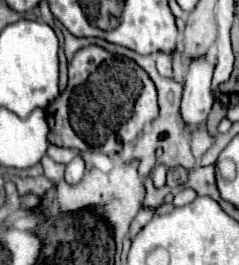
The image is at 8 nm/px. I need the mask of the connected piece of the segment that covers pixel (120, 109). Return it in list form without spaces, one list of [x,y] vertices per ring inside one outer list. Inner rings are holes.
[[[89,45],[75,53],[69,63],[69,85],[45,113],[53,145],[91,153],[119,153],[125,143],[141,133],[145,123],[159,115],[159,107],[153,81],[135,61]]]

